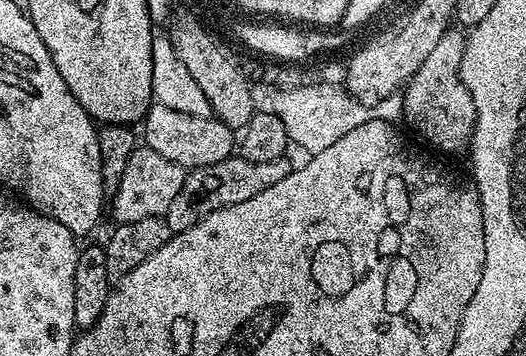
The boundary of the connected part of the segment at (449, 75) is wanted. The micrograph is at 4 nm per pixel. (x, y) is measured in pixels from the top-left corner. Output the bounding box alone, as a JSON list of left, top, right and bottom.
[404,28,477,154]

